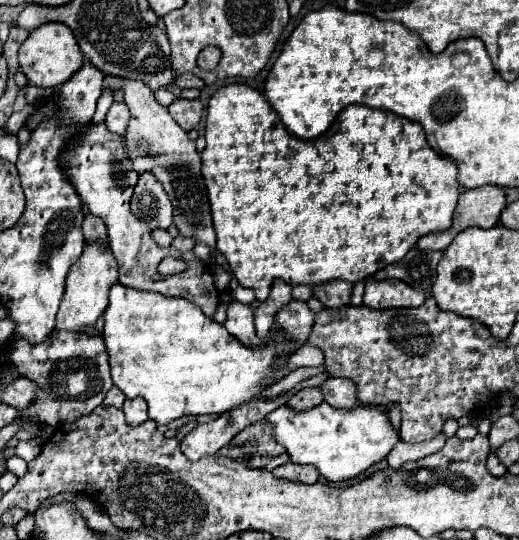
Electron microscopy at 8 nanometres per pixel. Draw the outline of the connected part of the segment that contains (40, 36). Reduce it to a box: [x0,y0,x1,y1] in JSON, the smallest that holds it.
[18,22,84,88]

